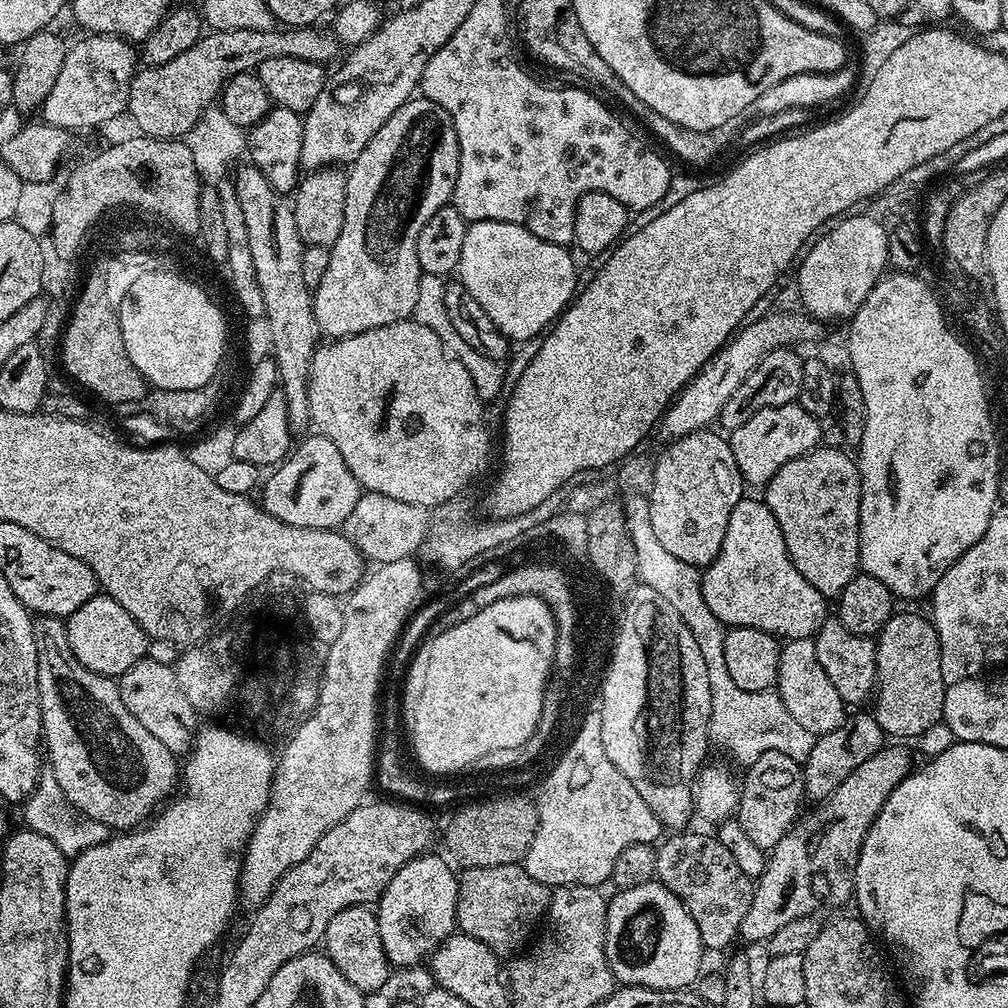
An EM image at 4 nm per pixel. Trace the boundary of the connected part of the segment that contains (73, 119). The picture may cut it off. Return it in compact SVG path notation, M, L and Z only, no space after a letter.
M95 33L82 38L69 47L61 73L40 109L45 123L69 132L75 128L94 128L124 114L129 88L138 70L137 49L135 52L135 45L123 37Z

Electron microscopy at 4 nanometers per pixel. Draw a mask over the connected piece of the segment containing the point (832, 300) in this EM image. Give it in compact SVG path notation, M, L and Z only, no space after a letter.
M859 212L843 217L830 232L825 231L801 257L798 270L798 296L813 319L822 322L838 318L849 319L860 308L861 302L868 297L870 290L883 277L887 269L889 256L889 240L887 227L883 227L874 217Z

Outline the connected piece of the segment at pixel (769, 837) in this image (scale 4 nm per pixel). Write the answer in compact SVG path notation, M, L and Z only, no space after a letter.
M770 750L747 765L745 772L739 787L738 819L754 846L771 850L791 831L801 815L800 807L806 804L804 770L801 761L790 758L790 754Z

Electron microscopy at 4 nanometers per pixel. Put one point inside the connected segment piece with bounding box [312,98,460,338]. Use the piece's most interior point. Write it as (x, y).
(408, 171)

